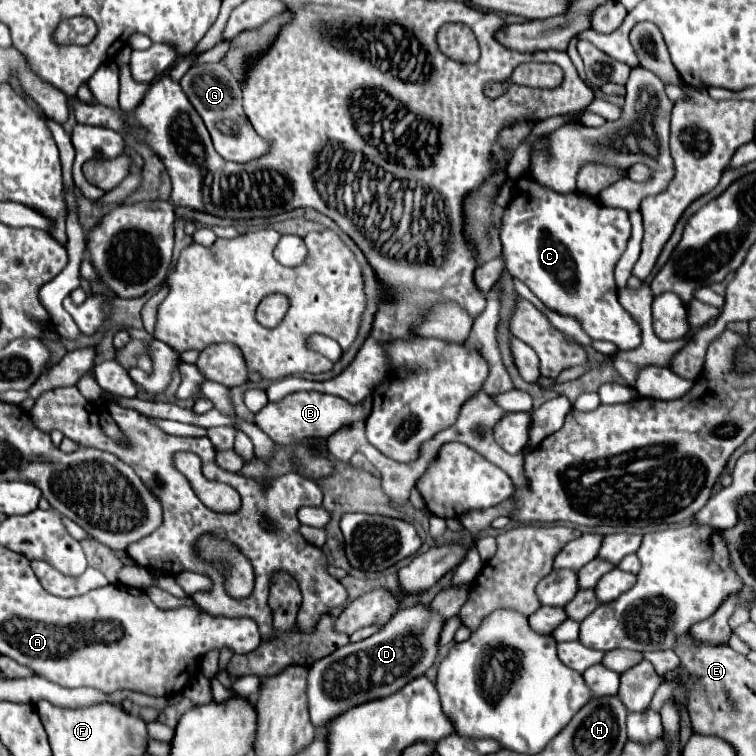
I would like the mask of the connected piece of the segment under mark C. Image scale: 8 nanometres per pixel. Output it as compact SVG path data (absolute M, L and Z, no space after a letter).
M522 175L514 183L514 195L502 215L500 241L502 241L502 259L512 277L524 281L532 293L550 309L576 317L584 331L592 339L604 339L618 345L618 349L636 349L640 345L640 325L634 317L620 305L616 297L614 283L614 265L626 249L630 237L630 219L626 209L610 209L600 203L598 197L584 195L580 191L574 193L558 193L542 183L538 183L532 175Z

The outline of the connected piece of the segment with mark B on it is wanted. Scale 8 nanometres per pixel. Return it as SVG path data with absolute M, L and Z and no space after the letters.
M298 391L282 401L268 403L256 413L256 425L276 443L280 445L292 445L298 439L304 437L330 437L336 429L342 425L348 425L352 421L364 421L366 411L362 403L348 403L342 397L336 395L324 395L324 393L314 393L314 391Z

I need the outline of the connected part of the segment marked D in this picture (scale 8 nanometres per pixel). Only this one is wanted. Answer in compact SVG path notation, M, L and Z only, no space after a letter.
M416 603L400 609L372 637L358 643L348 643L332 655L316 661L312 669L308 669L308 703L314 727L326 725L330 717L340 715L350 707L388 697L416 677L424 675L438 657L438 643L444 623L446 621L440 615L434 615L430 607Z

